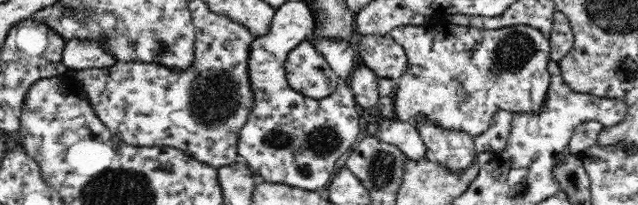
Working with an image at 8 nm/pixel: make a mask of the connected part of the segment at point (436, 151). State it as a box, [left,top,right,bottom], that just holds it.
[413,115,477,172]

